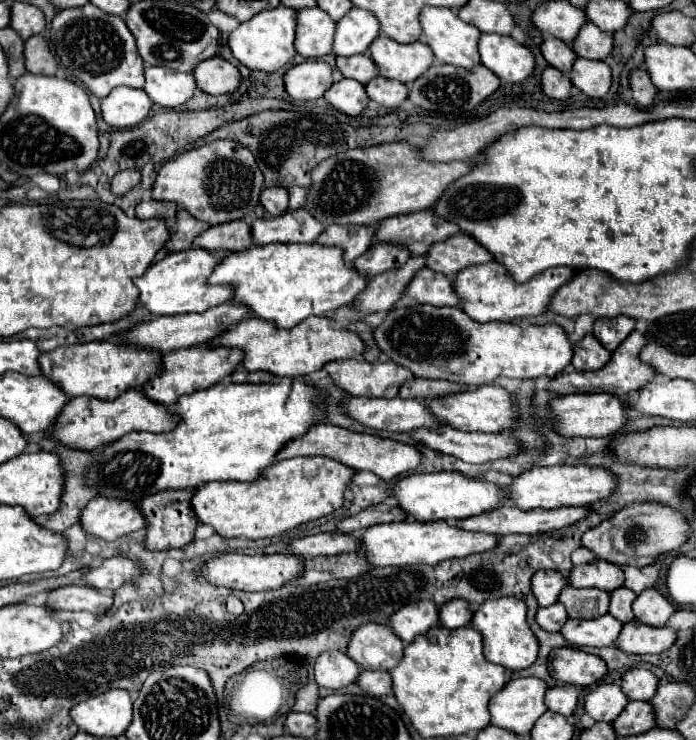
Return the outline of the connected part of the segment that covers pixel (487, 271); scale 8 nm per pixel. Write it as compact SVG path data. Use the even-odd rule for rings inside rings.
M491 261L461 271L455 279L455 289L461 297L461 309L465 309L465 313L471 319L479 323L513 321L521 317L535 317L547 313L553 295L559 291L561 285L569 283L573 275L575 271L571 267L553 267L549 271L543 271L541 275L537 275L537 279L531 279L529 283L517 283L501 263Z

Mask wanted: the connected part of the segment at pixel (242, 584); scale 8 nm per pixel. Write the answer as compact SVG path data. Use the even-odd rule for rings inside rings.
M225 553L209 559L201 569L201 575L205 577L205 581L213 585L223 585L241 591L265 591L265 589L279 589L287 583L293 583L303 573L303 567L305 567L303 559L299 555L289 555L289 553L255 555L255 557L243 553Z

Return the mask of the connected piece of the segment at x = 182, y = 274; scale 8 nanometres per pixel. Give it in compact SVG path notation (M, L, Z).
M191 247L185 251L169 253L165 259L157 261L151 265L145 275L135 279L135 285L139 287L141 303L153 313L153 315L179 315L179 313L201 313L211 307L217 307L221 303L227 303L233 299L235 289L231 285L209 285L207 279L221 263L221 259L229 255L229 251L217 255L213 251L201 249L201 247Z

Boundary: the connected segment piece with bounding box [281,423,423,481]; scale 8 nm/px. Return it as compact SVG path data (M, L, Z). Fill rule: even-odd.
M321 423L305 435L305 439L297 439L297 443L289 443L285 451L281 451L281 459L293 459L293 457L313 457L313 455L325 455L331 459L337 459L345 463L347 467L353 467L357 471L371 471L379 475L383 481L397 479L401 473L409 473L419 467L423 453L409 443L401 443L395 439L371 435L371 433L355 433L345 427L337 427L331 423Z

